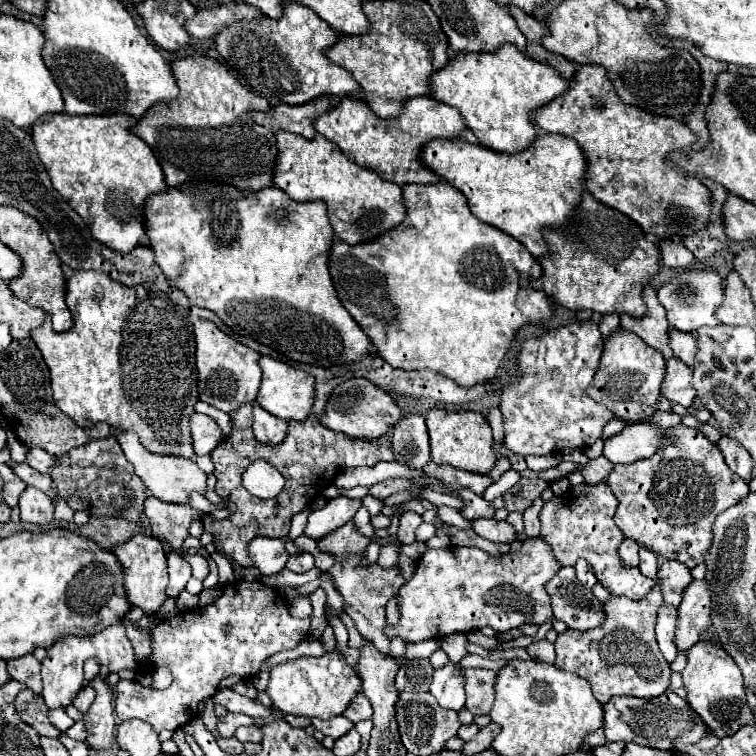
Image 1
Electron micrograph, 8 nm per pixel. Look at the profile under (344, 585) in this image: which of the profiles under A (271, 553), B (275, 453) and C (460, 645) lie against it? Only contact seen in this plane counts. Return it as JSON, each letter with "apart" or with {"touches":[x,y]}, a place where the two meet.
{"A":"apart","B":"apart","C":"apart"}

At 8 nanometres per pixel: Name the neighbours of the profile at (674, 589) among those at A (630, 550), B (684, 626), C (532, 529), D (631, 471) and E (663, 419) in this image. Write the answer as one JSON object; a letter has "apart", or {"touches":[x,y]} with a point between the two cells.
{"A":"apart","B":{"touches":[682,591]},"C":"apart","D":{"touches":[679,562]},"E":"apart"}

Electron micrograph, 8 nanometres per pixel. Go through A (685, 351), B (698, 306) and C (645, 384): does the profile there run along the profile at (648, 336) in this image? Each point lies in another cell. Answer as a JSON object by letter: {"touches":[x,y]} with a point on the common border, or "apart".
{"A":{"touches":[669,342]},"B":{"touches":[663,307]},"C":{"touches":[644,341]}}

